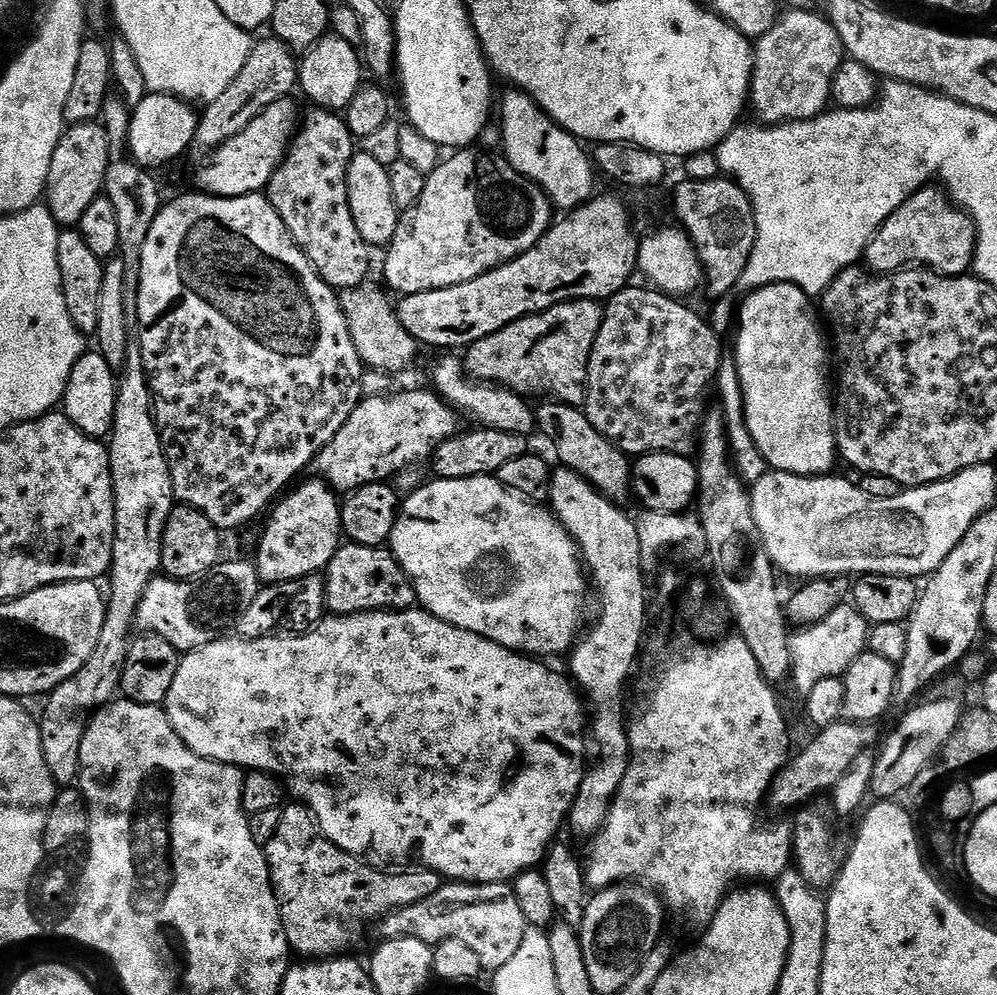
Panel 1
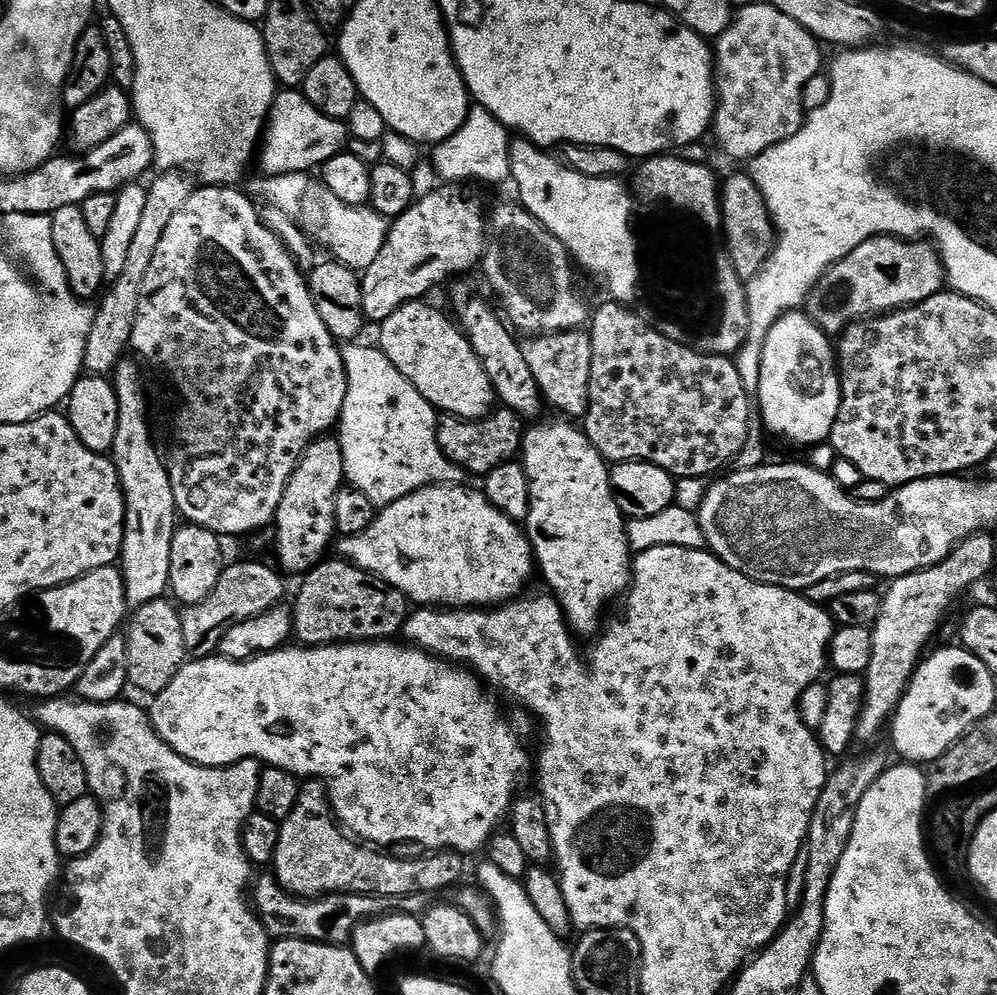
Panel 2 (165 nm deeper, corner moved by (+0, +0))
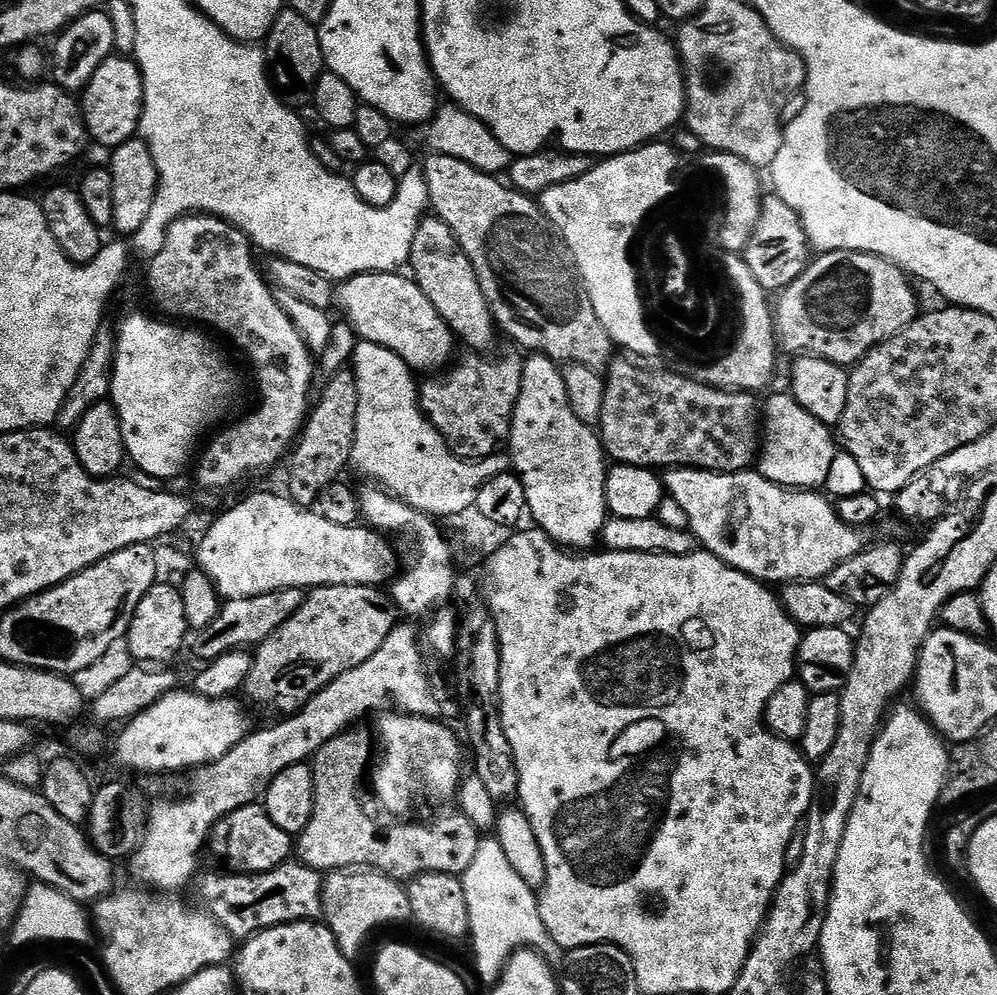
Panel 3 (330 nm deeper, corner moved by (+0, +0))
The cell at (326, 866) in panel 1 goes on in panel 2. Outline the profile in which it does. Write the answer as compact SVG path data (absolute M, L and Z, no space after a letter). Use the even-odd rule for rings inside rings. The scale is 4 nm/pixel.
M308 778L301 783L294 810L290 810L285 820L279 821L279 826L278 850L271 867L276 881L296 896L311 898L329 892L407 896L409 892L459 885L464 876L465 857L459 852L432 850L420 854L424 856L403 860L400 856L387 856L384 853L387 851L357 842L338 823L332 805L328 803L328 791L320 780Z

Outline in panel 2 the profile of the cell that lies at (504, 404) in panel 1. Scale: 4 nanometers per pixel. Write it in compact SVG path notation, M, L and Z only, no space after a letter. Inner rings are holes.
M411 300L394 310L394 314L390 314L390 318L379 325L378 347L386 354L386 358L390 358L390 362L394 362L394 366L398 366L398 370L412 383L414 390L418 390L418 394L422 394L422 398L432 404L437 413L456 416L459 420L482 420L493 411L497 403L490 378L486 378L486 370L482 370L482 362L478 362L478 354L474 354L464 333L451 319L448 321L434 305L428 303L424 300Z

